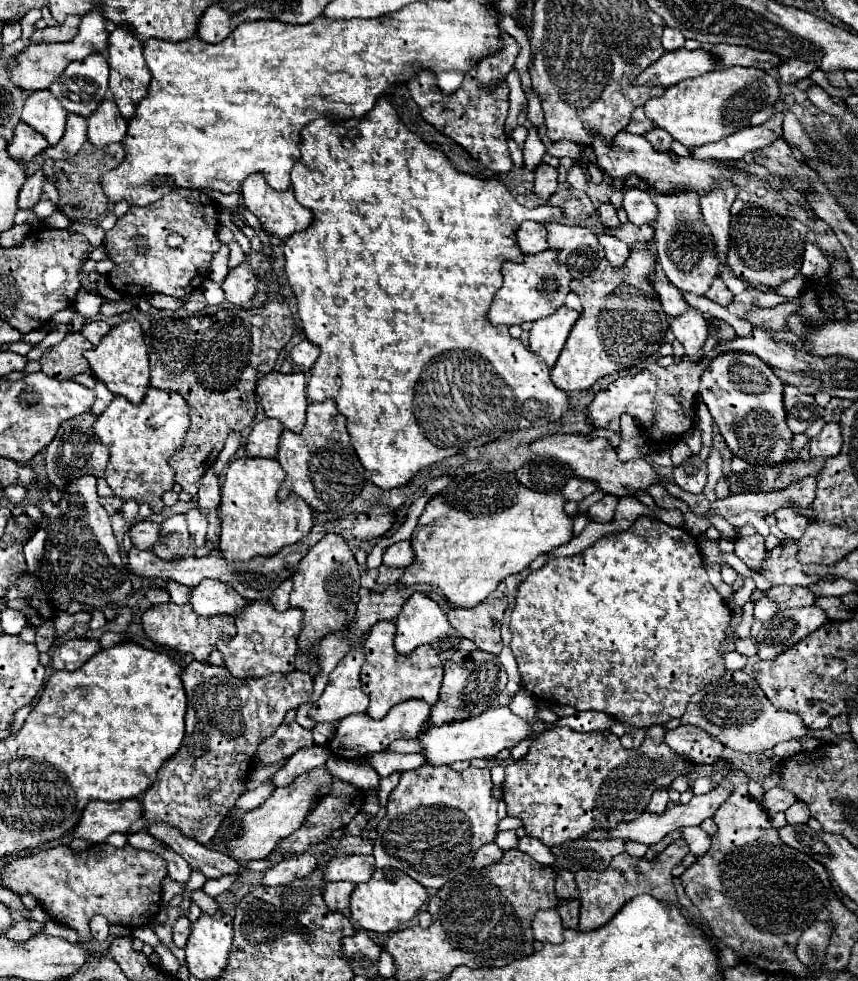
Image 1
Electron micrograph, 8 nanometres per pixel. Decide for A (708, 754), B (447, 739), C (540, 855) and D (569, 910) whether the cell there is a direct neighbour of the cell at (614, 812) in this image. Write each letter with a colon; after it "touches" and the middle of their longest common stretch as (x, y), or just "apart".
A: touches (674, 750)
B: touches (543, 732)
C: touches (539, 840)
D: apart

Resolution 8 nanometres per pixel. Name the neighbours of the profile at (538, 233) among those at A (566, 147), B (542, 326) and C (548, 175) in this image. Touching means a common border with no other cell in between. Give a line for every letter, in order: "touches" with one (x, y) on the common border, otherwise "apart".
A: apart
B: apart
C: apart

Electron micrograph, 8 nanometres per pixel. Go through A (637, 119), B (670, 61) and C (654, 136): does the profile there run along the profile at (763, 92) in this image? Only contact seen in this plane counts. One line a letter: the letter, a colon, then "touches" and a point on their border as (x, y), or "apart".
A: touches (648, 117)
B: touches (690, 78)
C: touches (665, 130)

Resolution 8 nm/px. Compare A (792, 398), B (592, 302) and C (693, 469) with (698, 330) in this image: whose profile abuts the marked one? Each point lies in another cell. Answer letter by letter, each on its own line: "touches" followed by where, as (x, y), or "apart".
A: apart
B: touches (669, 325)
C: apart

